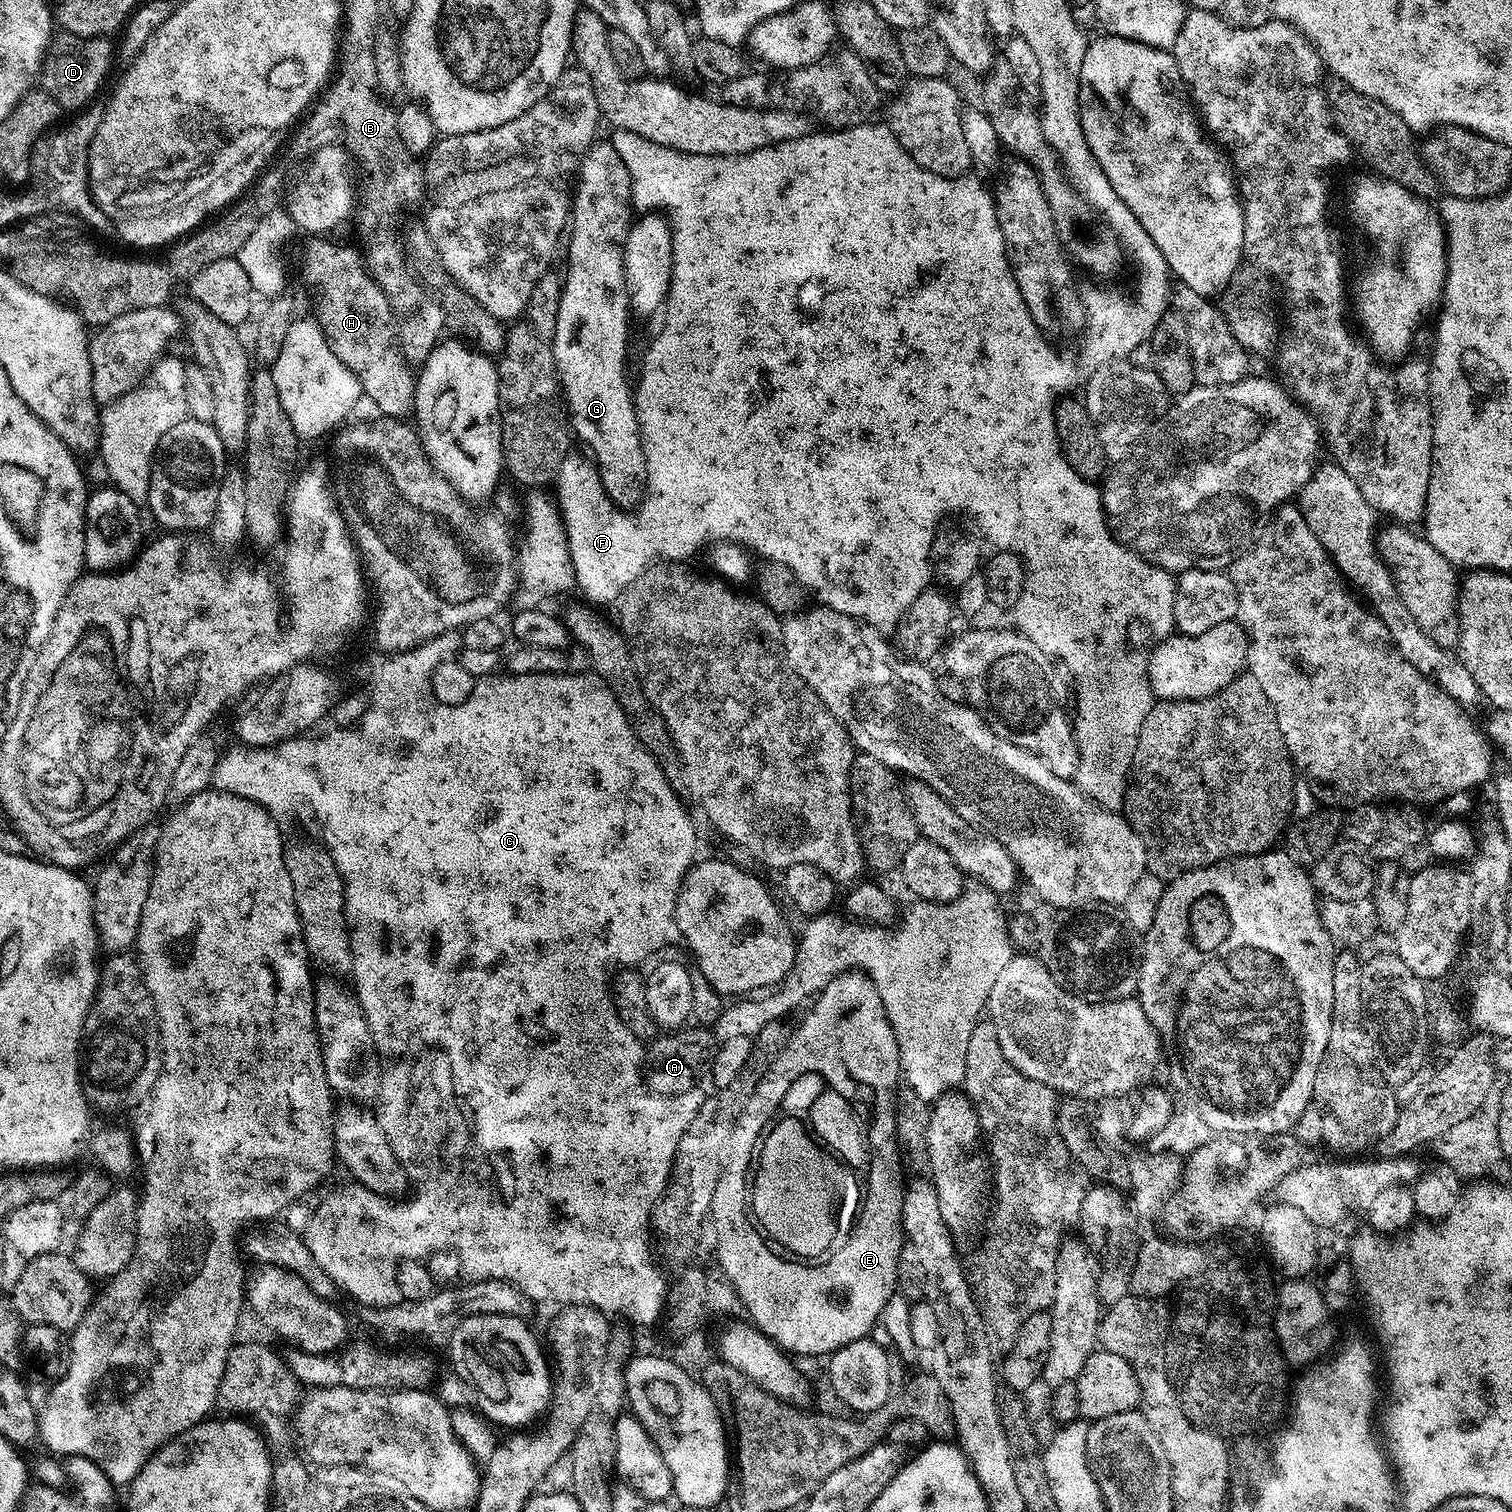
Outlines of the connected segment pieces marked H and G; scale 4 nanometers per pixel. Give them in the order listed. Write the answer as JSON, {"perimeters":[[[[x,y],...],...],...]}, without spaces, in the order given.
{"perimeters":[[[[324,238],[313,240],[316,241],[304,252],[304,272],[320,291],[316,316],[324,331],[323,339],[356,375],[361,393],[372,399],[380,416],[407,417],[416,403],[416,376],[400,349],[389,293],[373,278],[357,249],[339,248],[327,244]]],[[[610,142],[593,143],[588,153],[578,165],[578,179],[574,184],[574,199],[570,213],[570,246],[566,250],[568,256],[568,273],[563,273],[564,289],[562,290],[562,302],[558,302],[558,326],[556,332],[550,337],[554,362],[556,363],[556,375],[560,378],[560,387],[564,397],[564,403],[570,413],[570,424],[575,435],[593,452],[595,463],[600,469],[600,481],[604,487],[604,493],[611,497],[613,504],[621,510],[632,510],[639,505],[642,499],[642,477],[646,473],[644,461],[644,447],[640,441],[640,427],[636,421],[636,401],[633,389],[628,388],[628,372],[624,369],[624,359],[628,356],[628,316],[630,317],[630,305],[628,303],[628,287],[626,286],[626,274],[624,273],[624,243],[628,237],[628,229],[634,223],[634,205],[632,203],[632,179],[630,170],[626,170],[626,162],[622,162],[622,154],[614,150]]]]}

